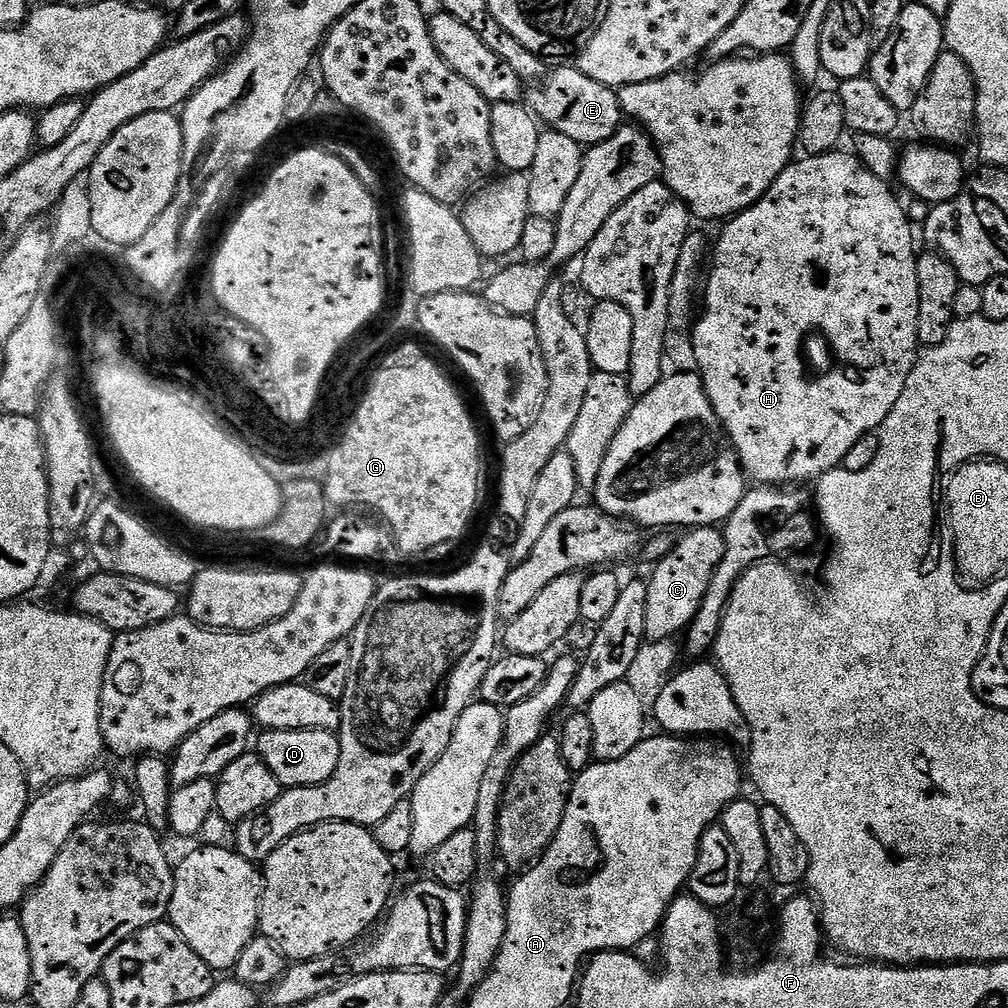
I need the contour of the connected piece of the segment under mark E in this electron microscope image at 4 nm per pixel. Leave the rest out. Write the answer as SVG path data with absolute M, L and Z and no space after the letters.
M568 66L557 67L560 68L557 72L549 71L544 80L527 89L527 107L537 121L543 122L551 131L566 134L566 138L574 138L581 146L606 142L606 138L614 135L626 120L617 89L594 82L594 78L586 78L579 67L564 67Z

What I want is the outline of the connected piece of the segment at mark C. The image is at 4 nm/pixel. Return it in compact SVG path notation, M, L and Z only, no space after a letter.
M719 527L693 528L685 531L681 540L673 543L670 554L666 558L655 561L652 577L647 577L648 593L646 594L646 626L645 634L649 641L672 640L683 633L691 624L702 606L702 598L706 598L706 590L710 586L710 578L714 578L714 570L718 570L718 562L722 562L724 553L724 533Z

